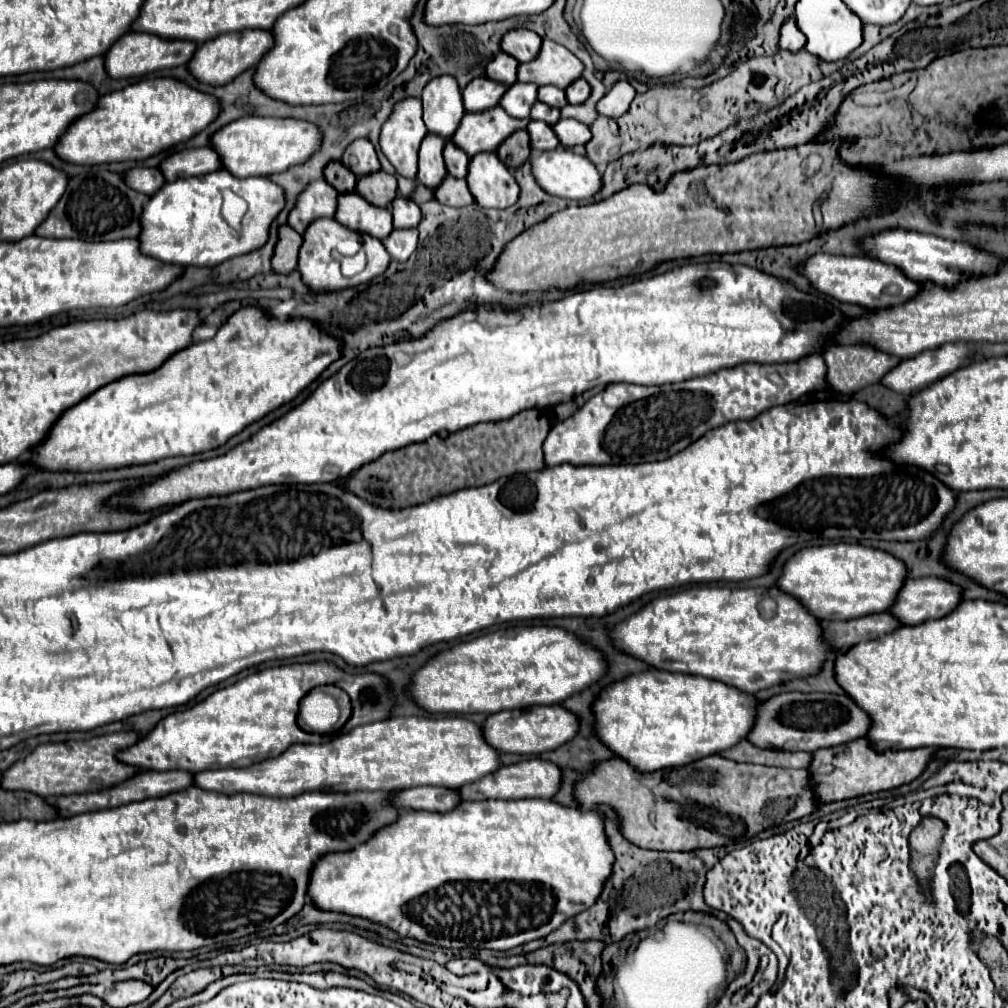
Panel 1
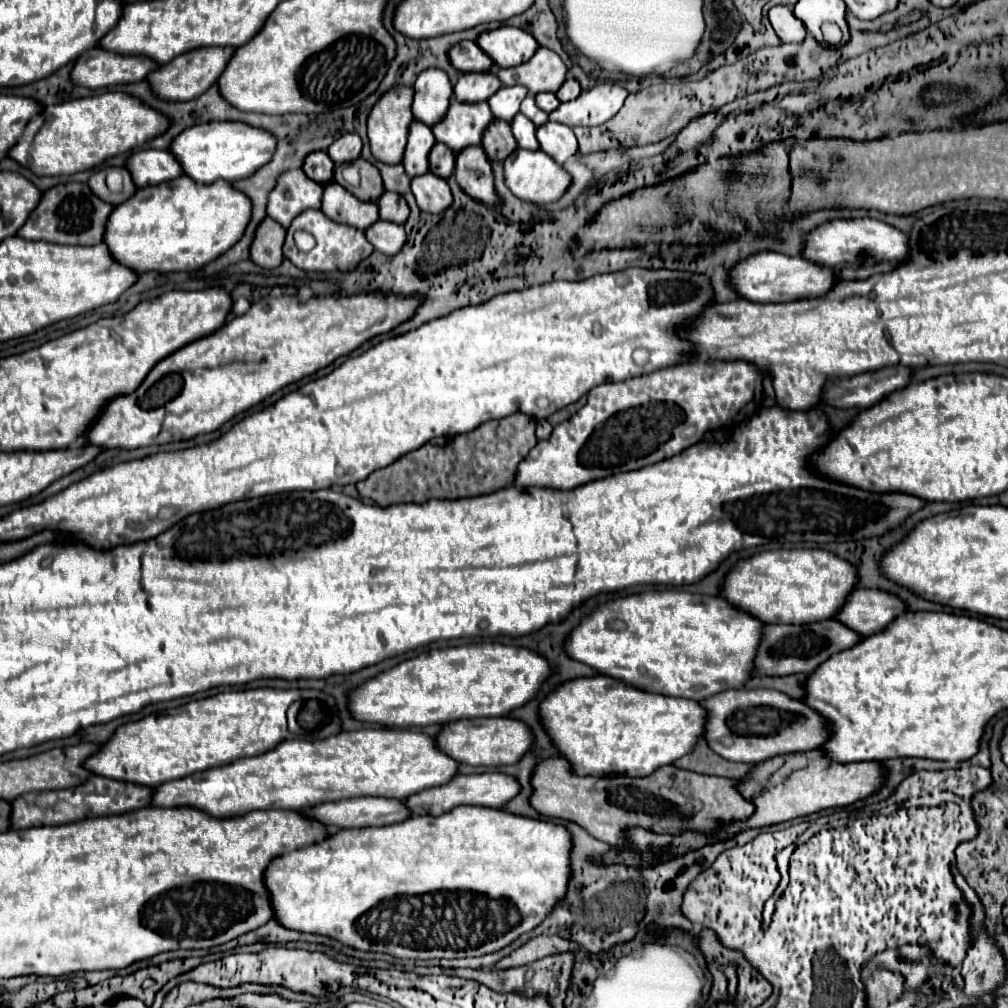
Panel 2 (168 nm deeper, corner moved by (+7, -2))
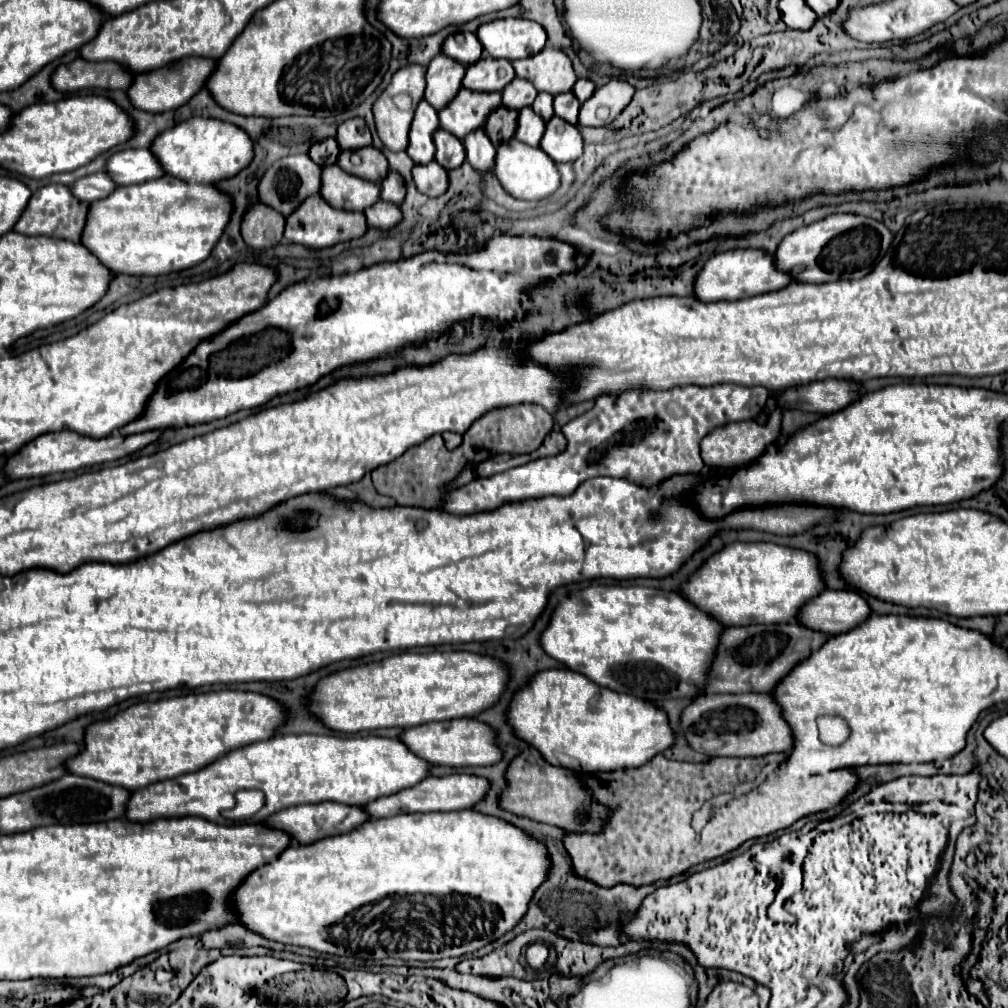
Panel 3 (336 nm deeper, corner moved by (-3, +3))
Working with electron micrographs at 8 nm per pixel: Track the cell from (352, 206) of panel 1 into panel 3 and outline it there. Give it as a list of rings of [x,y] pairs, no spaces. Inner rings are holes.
[[[332,164],[332,168],[322,168],[320,194],[338,210],[364,212],[376,204],[376,200],[380,200],[380,186],[356,176],[348,176],[342,168]]]

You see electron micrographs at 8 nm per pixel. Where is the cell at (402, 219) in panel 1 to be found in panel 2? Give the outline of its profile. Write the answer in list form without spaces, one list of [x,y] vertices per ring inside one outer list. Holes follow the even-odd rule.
[[[384,191],[382,197],[378,199],[378,209],[380,209],[380,217],[392,223],[404,223],[408,219],[408,203],[404,201],[402,195],[392,193],[392,191]]]

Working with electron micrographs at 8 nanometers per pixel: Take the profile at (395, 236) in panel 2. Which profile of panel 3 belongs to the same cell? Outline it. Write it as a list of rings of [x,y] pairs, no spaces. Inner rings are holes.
[[[378,200],[364,214],[366,214],[366,220],[368,220],[370,226],[382,228],[382,230],[390,230],[390,228],[394,228],[396,224],[402,222],[402,210],[392,206],[392,204],[384,204],[382,200]]]

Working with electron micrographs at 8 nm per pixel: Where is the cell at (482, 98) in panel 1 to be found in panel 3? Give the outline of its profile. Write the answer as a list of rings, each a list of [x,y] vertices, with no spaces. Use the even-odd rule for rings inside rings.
[[[484,56],[476,64],[468,66],[462,84],[464,88],[474,92],[502,92],[504,86],[510,84],[514,78],[516,74],[508,60],[494,60],[490,56]],[[492,88],[500,88],[500,90],[492,90]]]

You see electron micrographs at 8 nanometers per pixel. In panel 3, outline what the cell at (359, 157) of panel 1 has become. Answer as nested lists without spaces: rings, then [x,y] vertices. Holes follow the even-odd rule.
[[[350,118],[346,122],[342,122],[338,126],[338,134],[336,134],[336,142],[340,144],[342,150],[358,150],[364,146],[372,144],[372,136],[370,130],[366,126],[366,122],[362,118]]]

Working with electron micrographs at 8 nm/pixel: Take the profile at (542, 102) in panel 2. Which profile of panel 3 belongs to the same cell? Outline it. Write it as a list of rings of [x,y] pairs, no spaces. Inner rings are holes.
[[[564,92],[564,94],[554,96],[554,112],[556,112],[556,116],[568,120],[570,124],[576,124],[578,108],[580,108],[580,102],[576,100],[576,96],[572,92]]]

